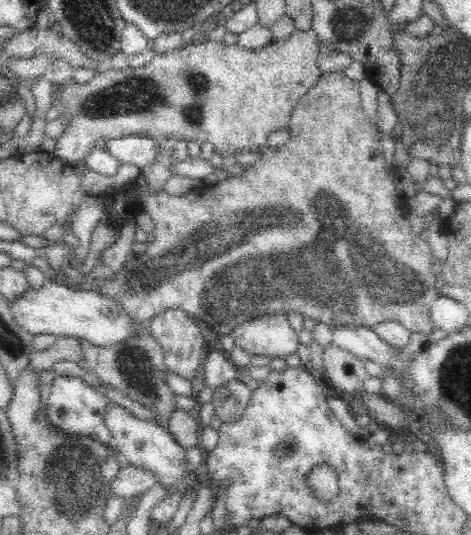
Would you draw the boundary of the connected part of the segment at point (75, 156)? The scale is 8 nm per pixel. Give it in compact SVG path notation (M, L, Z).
M312 28L305 32L295 29L289 38L283 39L282 41L270 42L258 50L244 50L236 46L236 44L234 46L224 46L220 39L215 40L209 37L202 43L195 44L192 42L190 45L185 44L184 47L173 50L172 52L167 52L167 54L156 54L153 61L149 66L145 66L145 68L129 67L128 69L125 68L123 72L107 68L105 72L95 75L93 80L90 80L86 85L79 85L73 83L73 81L69 81L54 90L55 94L60 91L62 102L66 107L63 109L63 112L70 112L70 114L74 115L66 131L61 135L61 138L58 138L53 154L65 162L76 164L81 161L81 158L83 158L89 150L93 150L93 148L99 144L100 140L113 140L115 138L133 135L143 135L153 140L171 139L174 142L179 140L193 140L198 143L211 142L213 148L215 148L214 152L223 157L241 151L249 151L253 148L253 144L266 144L266 136L269 136L271 132L275 133L276 131L285 129L287 122L289 122L289 114L291 114L293 104L295 104L305 92L309 92L309 88L313 88L313 85L317 84L319 80L320 73L316 64L318 54L317 37L315 37L315 31L313 31Z

